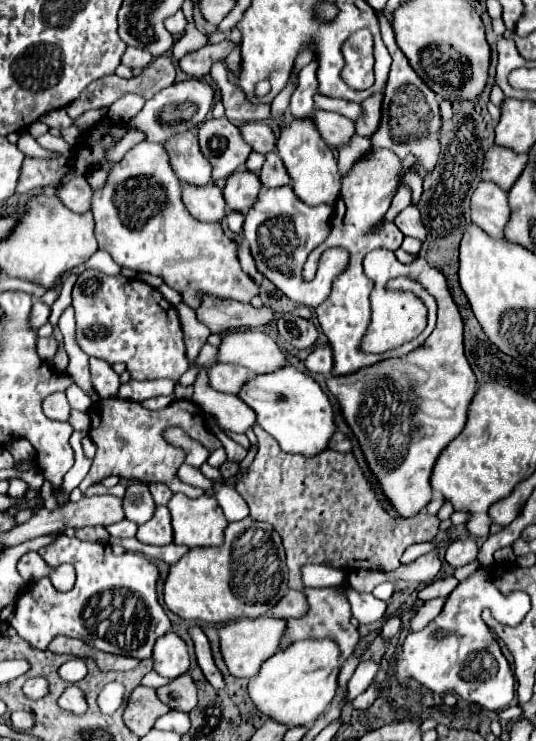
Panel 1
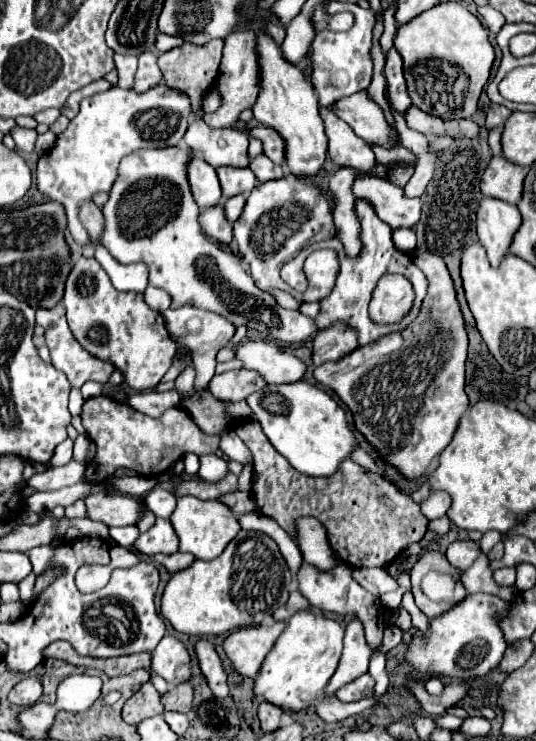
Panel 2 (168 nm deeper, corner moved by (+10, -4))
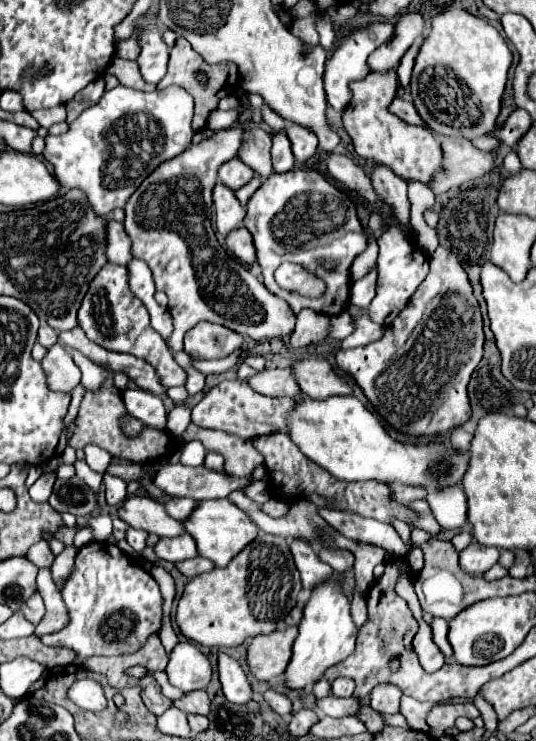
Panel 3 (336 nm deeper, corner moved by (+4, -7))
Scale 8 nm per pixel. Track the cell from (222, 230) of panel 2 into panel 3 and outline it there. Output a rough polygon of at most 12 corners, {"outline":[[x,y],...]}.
{"outline":[[245,227],[225,237],[225,245],[241,263],[255,261],[255,247]]}

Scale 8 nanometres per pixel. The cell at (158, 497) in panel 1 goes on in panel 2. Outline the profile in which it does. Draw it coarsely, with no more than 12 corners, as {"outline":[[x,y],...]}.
{"outline":[[155,486],[145,506],[157,518],[169,518],[177,506],[173,492]]}

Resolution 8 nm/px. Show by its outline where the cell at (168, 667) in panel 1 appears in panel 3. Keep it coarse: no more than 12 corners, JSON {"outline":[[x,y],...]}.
{"outline":[[189,641],[169,653],[169,683],[183,693],[205,689],[209,659]]}

